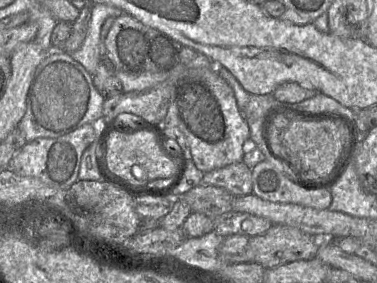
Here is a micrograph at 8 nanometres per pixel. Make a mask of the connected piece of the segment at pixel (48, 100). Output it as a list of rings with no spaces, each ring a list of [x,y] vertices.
[[[53,50],[46,53],[33,75],[27,95],[26,112],[17,127],[23,133],[26,143],[39,138],[60,137],[85,124],[98,124],[103,119],[104,102],[104,96],[95,87],[93,77],[85,67],[63,50]]]

